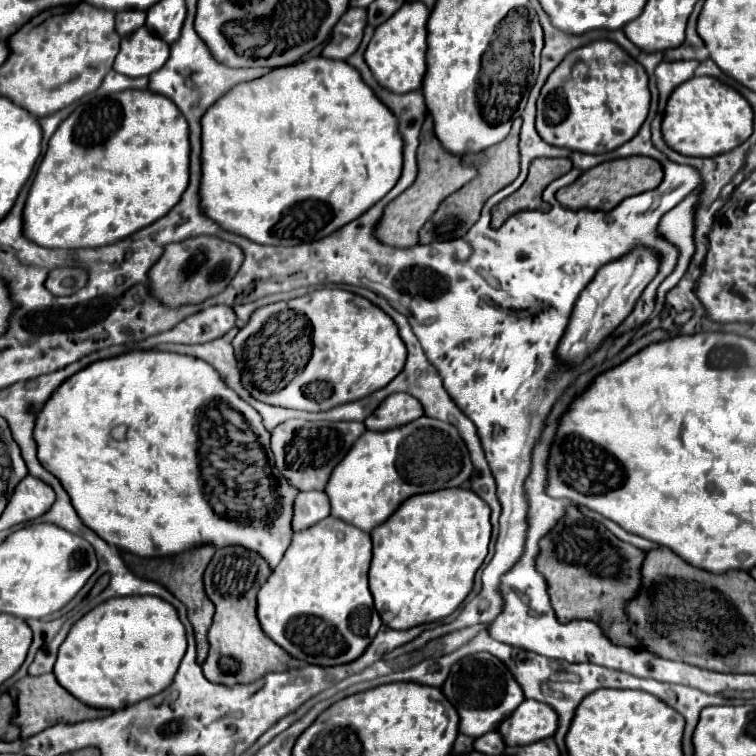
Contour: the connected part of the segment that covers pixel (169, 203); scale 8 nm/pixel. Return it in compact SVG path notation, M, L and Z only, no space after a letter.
M148 90L88 96L58 126L24 206L24 236L42 248L108 246L166 216L188 186L188 124L170 98Z

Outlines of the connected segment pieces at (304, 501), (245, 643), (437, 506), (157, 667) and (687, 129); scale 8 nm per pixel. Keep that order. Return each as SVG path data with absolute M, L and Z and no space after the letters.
M300 492L294 502L294 532L306 530L330 514L330 498L326 492Z
M240 546L220 548L210 560L204 572L204 586L208 598L216 606L216 614L214 614L214 624L210 626L208 632L210 652L206 662L202 664L206 680L224 686L252 684L254 680L270 672L282 672L304 666L304 662L296 660L274 640L270 640L262 632L260 622L256 618L256 604L258 604L256 594L268 576L270 576L270 566L266 564L266 560L256 552L250 552Z
M447 488L404 500L398 512L394 512L394 516L386 520L386 524L374 528L374 532L370 534L374 544L370 592L374 596L374 608L378 610L382 622L392 630L406 630L450 616L472 590L474 574L488 554L490 534L490 506L472 490Z
M122 596L110 598L82 616L60 644L58 660L54 664L54 676L62 688L66 688L82 704L94 708L120 710L150 698L170 686L178 664L186 652L186 630L178 620L176 608L158 596Z
M692 78L680 84L672 94L664 110L662 136L670 148L684 156L712 158L730 152L744 144L752 134L752 108L750 104L728 84L716 78Z

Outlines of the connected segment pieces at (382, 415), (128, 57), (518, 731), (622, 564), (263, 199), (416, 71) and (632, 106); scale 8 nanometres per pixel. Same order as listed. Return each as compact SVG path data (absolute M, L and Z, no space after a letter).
M392 394L372 416L364 420L368 430L392 430L424 416L422 404L410 394Z
M142 26L130 36L122 38L114 70L130 78L150 76L152 72L164 66L168 56L170 56L170 46Z
M524 700L516 708L516 712L512 712L512 716L508 716L498 728L506 746L534 744L534 740L554 736L556 730L558 730L556 712L548 704L536 700Z
M570 506L566 516L558 522L558 526L540 540L540 556L536 558L536 564L538 564L538 572L548 580L548 594L550 594L556 618L560 622L570 622L570 620L580 620L580 618L592 620L604 630L604 634L614 644L638 648L640 642L630 632L626 604L638 598L638 592L642 590L644 558L646 558L644 550L618 540L606 526L584 516L578 508Z
M322 56L310 58L292 66L274 68L262 78L254 82L242 82L226 92L216 104L212 104L202 116L202 212L210 216L216 224L222 224L228 232L238 236L246 236L264 246L298 246L302 242L312 242L324 238L350 220L364 214L370 206L374 206L382 196L386 196L400 178L402 170L402 138L398 134L398 122L394 114L374 96L372 88L366 86L348 62L342 60L326 60Z
M406 2L386 24L380 24L364 52L374 80L388 92L406 94L422 86L426 72L426 20L428 8L422 2Z
M594 42L570 52L548 76L536 114L536 132L552 146L606 154L636 136L648 116L650 90L642 64L614 42Z

